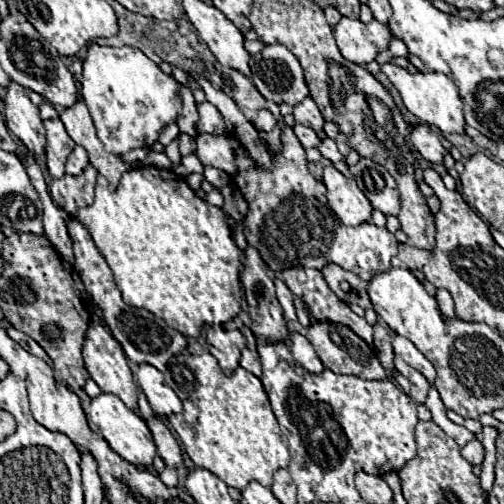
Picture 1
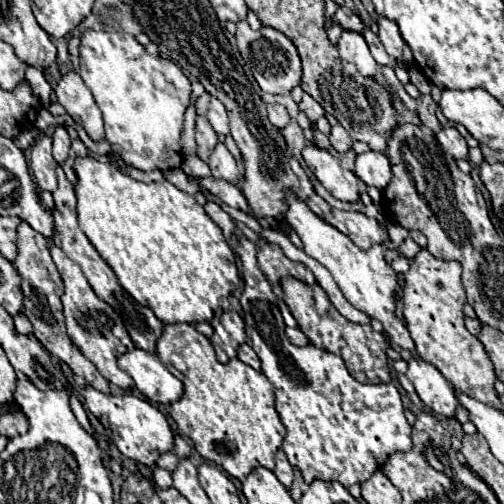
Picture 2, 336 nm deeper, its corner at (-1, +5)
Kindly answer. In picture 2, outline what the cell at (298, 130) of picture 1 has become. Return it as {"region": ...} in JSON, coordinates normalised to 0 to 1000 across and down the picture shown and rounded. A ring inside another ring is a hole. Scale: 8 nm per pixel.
{"region":[[[532,206],[532,238],[548,250],[548,254],[563,254],[571,246],[571,222],[563,218],[563,210],[556,206]]]}

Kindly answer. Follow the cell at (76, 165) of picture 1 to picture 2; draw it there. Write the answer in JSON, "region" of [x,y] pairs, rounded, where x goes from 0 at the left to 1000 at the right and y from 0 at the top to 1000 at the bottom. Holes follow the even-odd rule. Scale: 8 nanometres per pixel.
{"region":[[[115,250],[103,266],[103,278],[107,278],[107,294],[103,294],[103,310],[115,325],[127,325],[131,313],[135,313],[135,298],[139,298],[139,270],[131,262],[127,250]]]}

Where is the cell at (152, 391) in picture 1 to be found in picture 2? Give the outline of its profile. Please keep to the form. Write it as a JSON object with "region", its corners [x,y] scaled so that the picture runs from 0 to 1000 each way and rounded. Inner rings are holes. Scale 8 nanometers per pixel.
{"region":[[[266,690],[234,710],[234,726],[258,742],[266,766],[302,798],[341,802],[365,782],[361,758],[298,698]]]}

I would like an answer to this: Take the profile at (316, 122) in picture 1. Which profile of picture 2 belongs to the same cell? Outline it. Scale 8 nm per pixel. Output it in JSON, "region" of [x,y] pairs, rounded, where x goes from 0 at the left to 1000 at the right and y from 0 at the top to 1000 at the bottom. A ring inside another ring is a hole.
{"region":[[[603,183],[603,190],[599,190],[599,202],[591,206],[591,214],[611,230],[615,242],[627,242],[627,238],[643,226],[639,210],[635,210],[635,206],[615,190],[615,187],[607,187],[607,183]]]}

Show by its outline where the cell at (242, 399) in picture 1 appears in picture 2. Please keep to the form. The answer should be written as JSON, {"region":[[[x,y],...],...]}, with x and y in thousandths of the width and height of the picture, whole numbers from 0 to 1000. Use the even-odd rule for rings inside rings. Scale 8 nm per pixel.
{"region":[[[329,643],[321,667],[310,675],[310,706],[365,762],[365,786],[337,806],[337,825],[353,841],[353,853],[385,877],[405,913],[440,925],[456,944],[472,948],[476,956],[508,925],[544,933],[544,905],[560,885],[567,853],[544,813],[540,762],[520,738],[508,738],[500,726],[476,718],[472,710],[437,722],[429,714],[417,675],[397,663],[381,643]]]}

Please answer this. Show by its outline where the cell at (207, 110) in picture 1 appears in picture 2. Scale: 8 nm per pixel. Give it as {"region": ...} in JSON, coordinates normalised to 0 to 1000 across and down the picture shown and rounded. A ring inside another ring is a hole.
{"region":[[[421,198],[417,218],[413,218],[413,238],[429,266],[452,266],[452,222],[437,198]]]}

